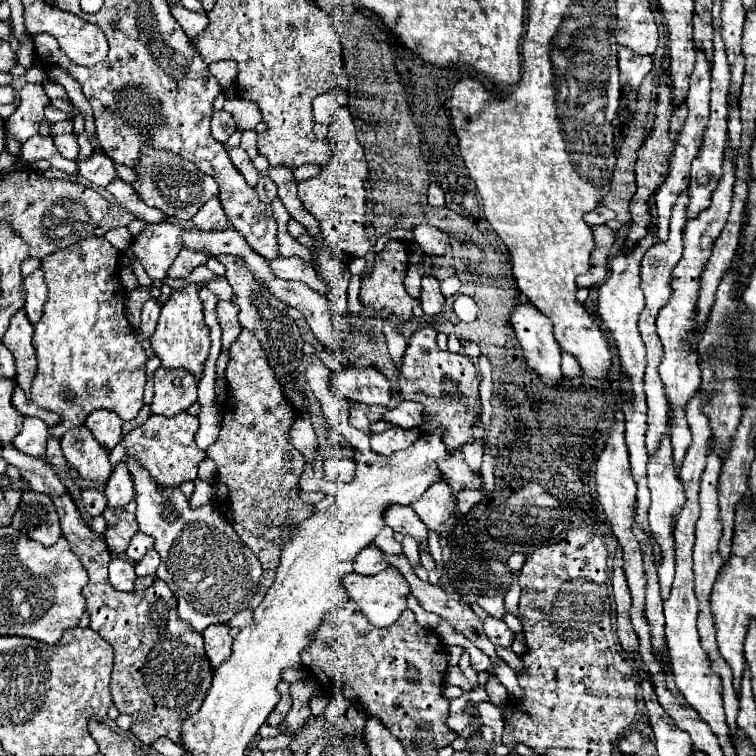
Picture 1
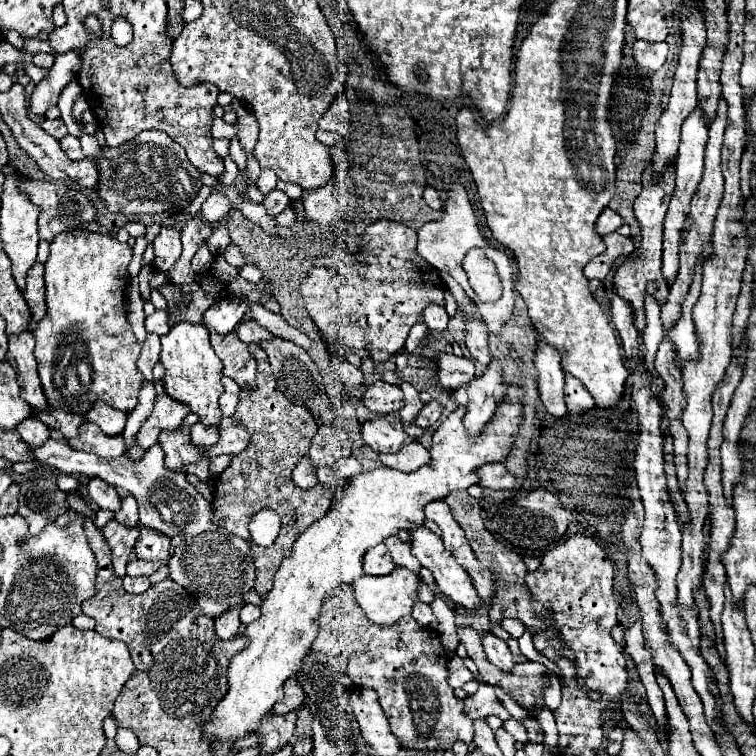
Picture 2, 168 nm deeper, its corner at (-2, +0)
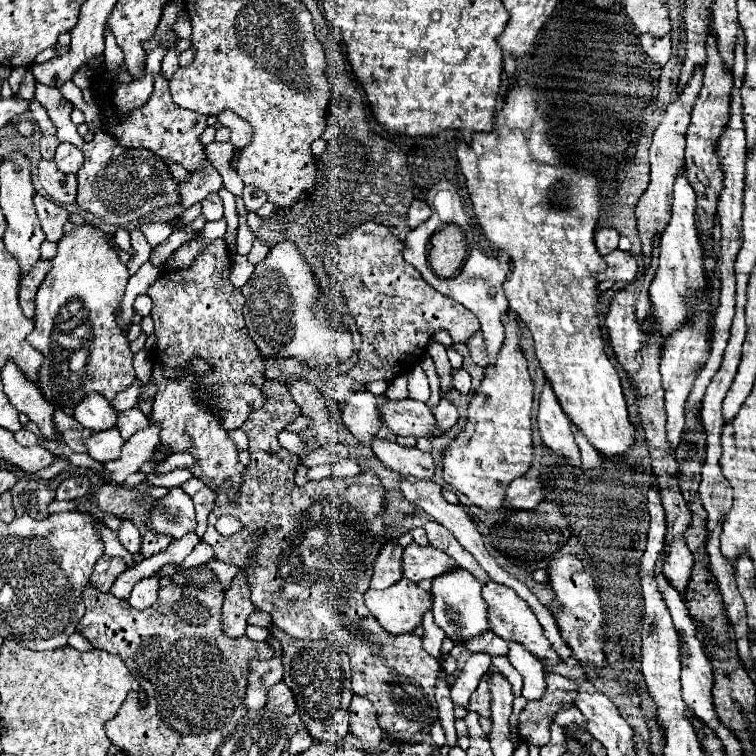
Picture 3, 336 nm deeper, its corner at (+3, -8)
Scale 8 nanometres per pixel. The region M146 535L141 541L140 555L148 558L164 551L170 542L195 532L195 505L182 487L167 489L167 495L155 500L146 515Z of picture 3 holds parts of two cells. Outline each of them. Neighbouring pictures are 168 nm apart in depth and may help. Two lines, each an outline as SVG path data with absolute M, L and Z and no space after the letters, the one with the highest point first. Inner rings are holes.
M182 487L167 489L167 495L155 500L146 515L147 531L170 535L174 540L190 532L195 532L197 525L195 505Z
M146 531L145 534L141 541L139 552L145 558L156 555L156 553L161 553L173 541L173 537L170 535L153 533L153 531Z

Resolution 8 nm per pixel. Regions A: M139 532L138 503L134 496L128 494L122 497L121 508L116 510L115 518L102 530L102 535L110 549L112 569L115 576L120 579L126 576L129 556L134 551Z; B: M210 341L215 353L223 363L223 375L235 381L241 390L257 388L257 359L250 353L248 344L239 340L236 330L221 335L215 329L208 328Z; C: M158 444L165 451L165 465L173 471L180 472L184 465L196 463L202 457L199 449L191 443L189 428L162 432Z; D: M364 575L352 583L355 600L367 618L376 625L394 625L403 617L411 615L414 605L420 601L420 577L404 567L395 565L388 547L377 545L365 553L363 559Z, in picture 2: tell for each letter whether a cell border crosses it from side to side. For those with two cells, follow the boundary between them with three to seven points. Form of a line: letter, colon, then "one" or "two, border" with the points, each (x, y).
A: two, border (113, 518), (127, 527), (139, 526)
B: one
C: one
D: two, border (396, 567), (387, 574), (378, 576), (364, 574)

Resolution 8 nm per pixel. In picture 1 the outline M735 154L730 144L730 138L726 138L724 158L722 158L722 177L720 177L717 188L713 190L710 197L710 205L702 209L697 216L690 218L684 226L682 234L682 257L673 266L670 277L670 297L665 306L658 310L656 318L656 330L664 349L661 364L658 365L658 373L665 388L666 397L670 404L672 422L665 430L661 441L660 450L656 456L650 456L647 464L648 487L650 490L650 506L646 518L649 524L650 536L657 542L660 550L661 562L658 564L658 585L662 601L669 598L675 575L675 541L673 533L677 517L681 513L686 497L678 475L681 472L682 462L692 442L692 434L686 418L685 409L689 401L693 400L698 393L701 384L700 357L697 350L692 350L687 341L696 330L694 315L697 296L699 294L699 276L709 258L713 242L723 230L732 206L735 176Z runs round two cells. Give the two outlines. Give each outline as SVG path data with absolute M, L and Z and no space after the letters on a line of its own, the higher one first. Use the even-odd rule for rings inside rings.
M726 138L724 158L722 158L722 177L720 177L717 188L713 190L710 197L710 205L702 209L697 216L690 218L684 226L682 234L682 257L673 266L670 277L670 297L665 306L658 310L656 318L656 330L664 349L661 364L658 365L658 373L665 388L666 397L670 404L672 422L670 428L670 446L673 450L673 462L675 472L681 472L682 462L692 442L692 434L686 418L685 409L689 401L693 400L698 393L701 384L700 357L697 350L692 350L687 341L696 330L694 315L697 296L699 294L699 276L709 258L713 242L723 230L732 206L735 176L735 154L730 144L730 138Z
M669 427L665 430L659 452L656 456L650 456L647 464L647 472L648 487L650 490L650 506L646 522L649 524L652 540L657 542L658 549L660 550L661 562L658 564L658 585L660 585L660 595L664 602L669 598L676 570L673 533L675 524L677 524L677 517L679 517L679 513L681 513L686 501L678 472L675 472L673 450L670 446Z

